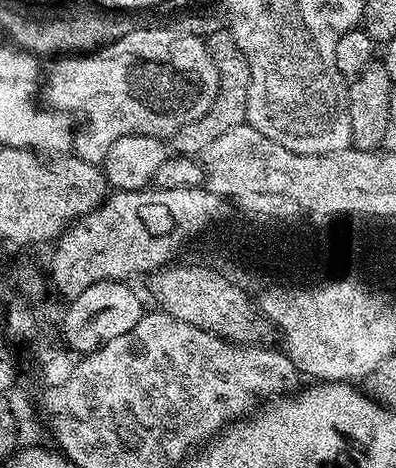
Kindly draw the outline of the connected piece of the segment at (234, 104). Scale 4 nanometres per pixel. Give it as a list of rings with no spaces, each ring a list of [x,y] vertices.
[[[223,28],[216,32],[205,39],[205,43],[216,64],[218,95],[212,100],[212,106],[208,108],[208,112],[204,112],[204,116],[200,116],[200,120],[192,120],[192,124],[184,124],[184,128],[180,128],[173,134],[173,153],[178,156],[201,156],[210,147],[212,140],[220,140],[220,136],[224,136],[224,132],[232,132],[232,128],[246,122],[246,100],[250,83],[248,62],[244,60],[240,48],[236,48],[229,29]]]

